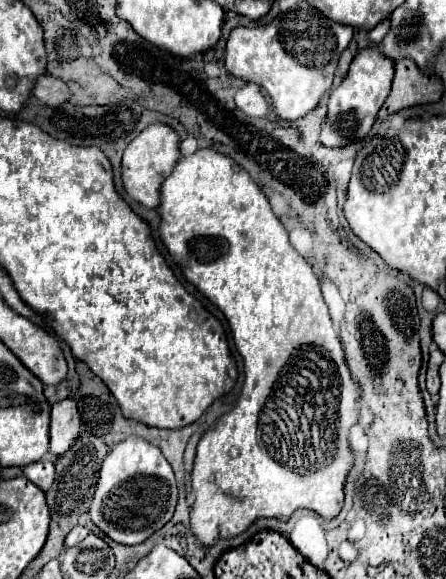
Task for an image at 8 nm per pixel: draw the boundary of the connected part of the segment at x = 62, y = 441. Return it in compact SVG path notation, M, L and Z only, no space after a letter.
M71 397L51 407L51 455L57 457L73 445L75 437L79 435L79 423L79 411Z

